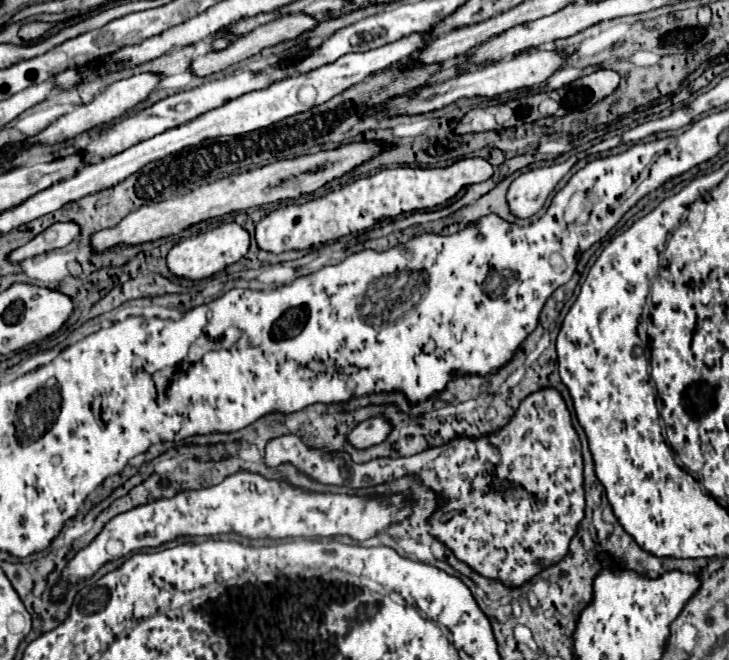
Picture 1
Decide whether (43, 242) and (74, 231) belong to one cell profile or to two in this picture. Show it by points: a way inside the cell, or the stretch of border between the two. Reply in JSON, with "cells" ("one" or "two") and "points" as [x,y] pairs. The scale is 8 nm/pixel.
{"cells":"one","points":[[47,245]]}

